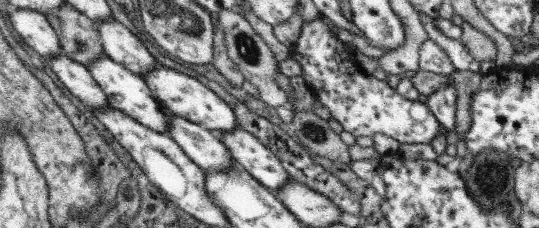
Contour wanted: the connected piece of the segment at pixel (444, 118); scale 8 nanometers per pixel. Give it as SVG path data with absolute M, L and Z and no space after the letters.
M453 80L445 83L440 89L428 96L425 105L430 112L436 117L440 126L448 132L454 132L454 117L457 111L457 95Z

